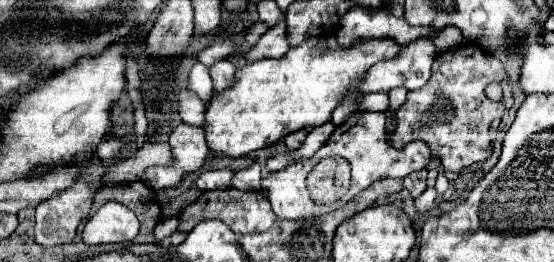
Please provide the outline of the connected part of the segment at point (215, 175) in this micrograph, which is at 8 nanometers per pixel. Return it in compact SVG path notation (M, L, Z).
M228 169L212 170L201 174L196 185L202 191L205 190L223 190L231 186L233 172Z

